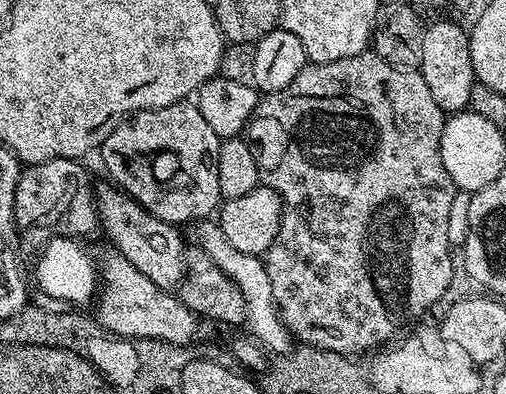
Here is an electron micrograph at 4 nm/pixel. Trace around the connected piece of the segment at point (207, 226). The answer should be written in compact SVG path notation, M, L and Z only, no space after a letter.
M206 218L196 221L195 228L197 228L196 243L208 254L211 262L215 262L215 266L219 266L219 270L223 270L223 274L227 274L227 278L231 278L231 282L235 282L239 294L243 294L243 302L247 302L245 324L247 328L250 328L248 331L251 333L252 339L270 353L289 352L294 347L295 341L281 321L275 294L271 294L271 278L267 278L264 259L251 254L243 254L243 250L235 250L235 246L231 246L231 241L227 238L227 234L223 234L220 223L216 219Z

